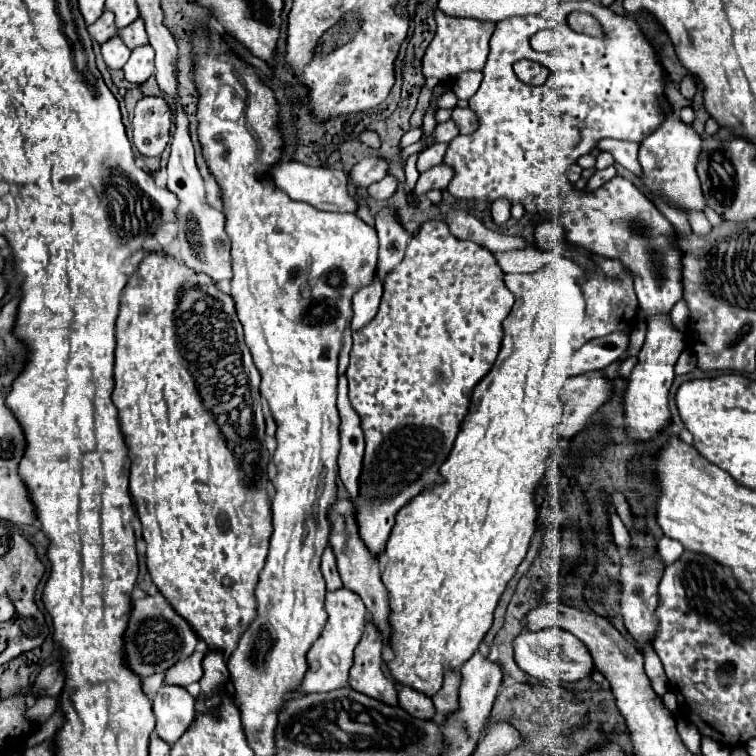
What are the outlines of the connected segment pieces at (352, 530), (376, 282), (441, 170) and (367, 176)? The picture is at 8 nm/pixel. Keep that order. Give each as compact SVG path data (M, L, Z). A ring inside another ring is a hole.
M336 500L334 508L332 508L332 532L330 532L330 548L336 554L338 560L338 572L340 578L344 582L344 586L352 592L356 592L366 610L370 612L374 624L382 630L382 634L388 638L390 636L390 626L388 626L388 614L390 614L390 606L388 606L388 592L380 580L380 566L378 560L368 552L368 548L362 544L358 530L356 530L356 518L354 518L354 508L350 500Z
M378 274L372 278L372 282L364 288L360 288L354 296L352 296L352 330L362 328L362 324L368 324L370 318L374 318L374 312L378 310L382 298L382 284Z
M438 164L438 166L430 168L428 172L420 174L418 184L416 184L416 196L422 196L432 188L446 190L450 180L452 180L452 176L454 176L454 170L448 164Z
M364 158L352 168L348 180L354 186L364 188L364 186L370 186L370 184L382 180L386 174L388 174L388 160L384 160L384 158Z

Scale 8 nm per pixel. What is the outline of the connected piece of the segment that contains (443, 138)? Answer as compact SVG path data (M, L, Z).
M448 120L448 122L444 122L444 124L438 124L438 126L436 126L436 132L434 132L436 142L450 142L450 140L454 140L458 134L460 134L460 130L458 130L458 126L456 126L454 120Z

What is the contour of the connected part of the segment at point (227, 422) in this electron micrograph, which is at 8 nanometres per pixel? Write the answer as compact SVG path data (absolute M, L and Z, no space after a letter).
M144 254L144 260L140 262L138 270L130 276L128 280L128 286L124 288L124 296L122 296L122 304L120 304L120 316L116 320L116 364L114 364L114 392L112 392L112 402L118 410L118 422L120 422L120 432L126 440L126 446L128 446L128 456L130 456L130 494L134 498L134 504L136 504L136 514L140 518L140 522L144 524L144 540L146 540L146 566L148 566L148 572L152 576L152 582L156 584L156 588L162 592L162 596L168 600L168 604L184 618L188 620L190 628L194 630L194 634L206 642L208 650L216 650L216 652L222 652L224 654L224 660L228 662L228 656L234 652L234 648L238 646L238 640L240 636L246 632L246 628L250 626L250 622L258 616L256 612L256 598L254 598L254 590L256 590L256 584L258 584L258 574L264 566L264 560L266 560L266 554L268 554L268 540L272 536L272 510L270 510L270 490L268 490L268 484L270 484L270 478L268 478L268 466L272 462L272 456L266 448L266 434L264 434L264 416L262 416L262 396L260 396L260 390L258 390L258 384L260 384L260 378L258 378L258 370L252 362L252 354L244 342L244 332L242 332L242 324L236 316L236 308L234 308L234 300L226 294L222 294L216 284L210 280L210 278L204 278L204 276L198 276L194 272L190 272L184 264L178 264L174 258L168 258L168 256L162 256L162 254Z

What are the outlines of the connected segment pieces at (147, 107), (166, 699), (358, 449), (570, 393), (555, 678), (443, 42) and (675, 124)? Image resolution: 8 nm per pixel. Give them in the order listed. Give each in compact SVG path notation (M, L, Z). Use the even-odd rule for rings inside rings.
M162 96L142 98L134 108L134 146L142 156L160 156L170 142L172 108Z
M160 686L152 700L152 712L156 716L156 734L174 744L194 722L194 698L182 686Z
M346 376L338 378L338 414L340 414L340 480L346 486L350 498L358 496L358 476L364 456L364 432L360 428L360 416L350 406Z
M588 372L568 378L560 390L564 414L556 426L560 440L572 440L588 422L588 418L608 400L610 382L602 372Z
M544 628L538 632L520 632L514 638L514 660L516 664L530 676L538 680L550 680L550 682L578 682L592 674L594 660L588 652L588 648L570 632L564 632L562 628Z
M436 10L436 24L436 36L422 60L422 72L426 78L438 78L440 84L454 84L460 72L484 68L494 24L478 24L478 20L450 20L450 16L442 16L440 10Z
M668 110L666 120L660 124L656 132L652 132L640 148L640 164L644 168L642 182L644 186L660 196L666 196L680 210L702 210L704 196L700 188L700 180L696 174L696 162L700 152L702 138L692 130L692 126L684 124L672 110Z

